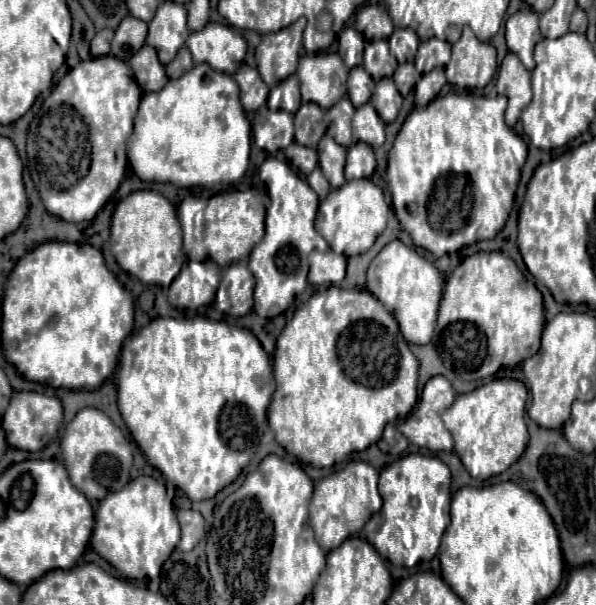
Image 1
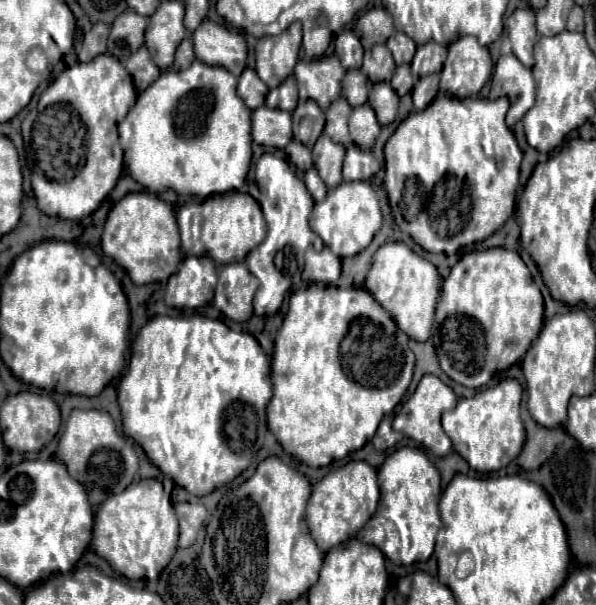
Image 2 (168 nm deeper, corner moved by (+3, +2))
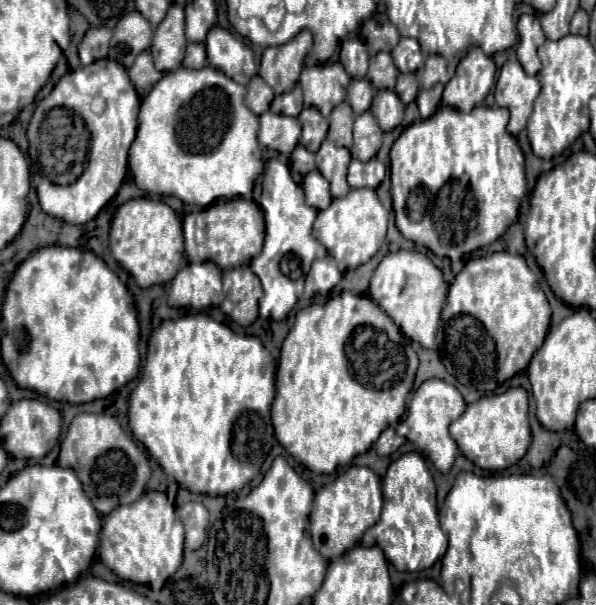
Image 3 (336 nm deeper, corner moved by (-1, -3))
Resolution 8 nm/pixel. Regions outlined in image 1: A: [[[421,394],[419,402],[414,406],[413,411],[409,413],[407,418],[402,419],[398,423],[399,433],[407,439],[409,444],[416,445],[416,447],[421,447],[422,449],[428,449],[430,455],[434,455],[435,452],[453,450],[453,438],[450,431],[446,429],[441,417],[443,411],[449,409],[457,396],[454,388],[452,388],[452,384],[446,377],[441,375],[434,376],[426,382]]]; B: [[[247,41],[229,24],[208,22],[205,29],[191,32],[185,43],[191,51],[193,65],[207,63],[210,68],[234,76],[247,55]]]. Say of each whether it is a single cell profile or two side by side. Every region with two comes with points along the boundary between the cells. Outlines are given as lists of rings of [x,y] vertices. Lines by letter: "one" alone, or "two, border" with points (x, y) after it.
A: one
B: one

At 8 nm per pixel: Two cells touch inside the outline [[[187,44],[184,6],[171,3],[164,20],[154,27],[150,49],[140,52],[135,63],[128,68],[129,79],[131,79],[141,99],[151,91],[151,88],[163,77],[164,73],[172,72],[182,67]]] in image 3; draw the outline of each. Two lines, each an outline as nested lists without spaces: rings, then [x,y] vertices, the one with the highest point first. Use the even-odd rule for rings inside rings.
[[[171,3],[164,20],[154,27],[150,52],[155,68],[161,73],[181,68],[187,44],[184,6]]]
[[[150,49],[140,52],[135,63],[128,68],[129,79],[141,99],[151,91],[151,88],[163,75],[164,73],[155,68]]]

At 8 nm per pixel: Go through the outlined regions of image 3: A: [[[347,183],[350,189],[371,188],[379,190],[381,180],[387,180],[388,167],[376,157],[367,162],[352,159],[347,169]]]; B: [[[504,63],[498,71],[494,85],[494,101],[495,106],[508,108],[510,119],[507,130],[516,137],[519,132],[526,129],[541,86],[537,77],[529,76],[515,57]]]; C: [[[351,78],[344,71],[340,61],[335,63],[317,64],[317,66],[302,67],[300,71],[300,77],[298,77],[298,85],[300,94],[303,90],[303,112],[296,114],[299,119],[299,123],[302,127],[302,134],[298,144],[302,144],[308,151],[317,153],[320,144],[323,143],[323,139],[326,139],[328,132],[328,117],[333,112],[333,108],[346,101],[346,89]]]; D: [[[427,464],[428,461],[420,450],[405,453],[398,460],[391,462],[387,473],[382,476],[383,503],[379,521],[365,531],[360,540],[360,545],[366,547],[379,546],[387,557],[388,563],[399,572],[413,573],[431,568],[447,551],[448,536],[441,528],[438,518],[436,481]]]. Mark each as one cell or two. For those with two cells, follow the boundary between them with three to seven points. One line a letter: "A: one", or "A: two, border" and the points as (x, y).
A: one
B: one
C: two, border (303, 106), (313, 105), (327, 117)
D: one

